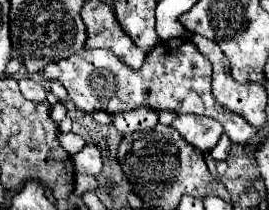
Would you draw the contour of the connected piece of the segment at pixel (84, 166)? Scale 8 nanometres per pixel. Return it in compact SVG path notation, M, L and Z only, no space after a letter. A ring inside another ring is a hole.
M87 143L79 153L75 153L73 157L73 167L77 173L89 173L89 175L97 175L103 169L103 159L101 159L101 151L93 145Z

